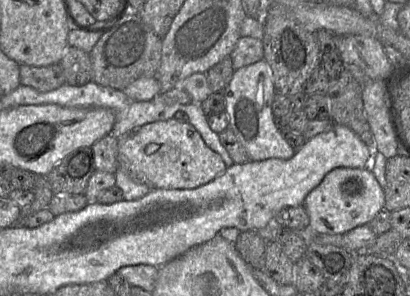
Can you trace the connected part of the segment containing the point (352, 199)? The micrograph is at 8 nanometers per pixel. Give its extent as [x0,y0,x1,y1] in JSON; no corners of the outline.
[303,167,385,235]

